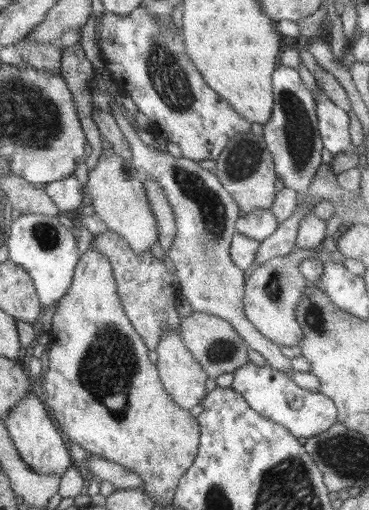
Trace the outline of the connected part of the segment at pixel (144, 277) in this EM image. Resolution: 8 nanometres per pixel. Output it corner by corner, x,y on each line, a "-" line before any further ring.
106,230
91,241
92,248
108,258
117,284
117,294
130,324
144,340
149,350
155,350
160,341
161,331
179,332
181,329
176,311
178,283
175,275
169,272
163,261
154,257
151,251
140,255
130,249
128,243
115,231

